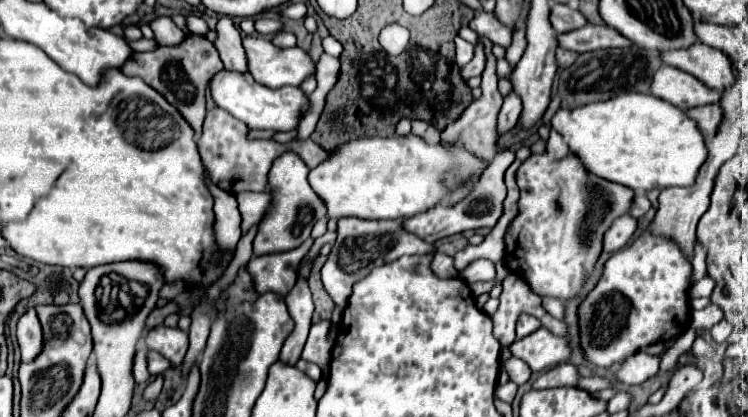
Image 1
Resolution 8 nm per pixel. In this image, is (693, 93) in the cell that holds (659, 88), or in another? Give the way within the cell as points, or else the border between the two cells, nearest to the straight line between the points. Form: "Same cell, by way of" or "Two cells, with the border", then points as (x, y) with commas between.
Same cell, by way of (676, 91)

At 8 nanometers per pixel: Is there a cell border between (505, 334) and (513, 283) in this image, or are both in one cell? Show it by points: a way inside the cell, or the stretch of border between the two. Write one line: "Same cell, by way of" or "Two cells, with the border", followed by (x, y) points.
Same cell, by way of (507, 333)

